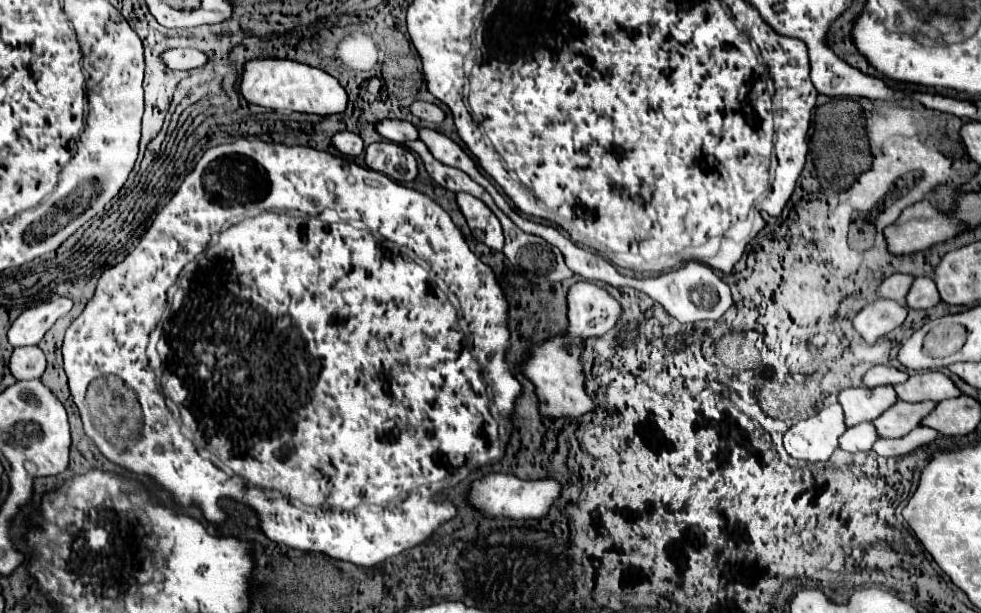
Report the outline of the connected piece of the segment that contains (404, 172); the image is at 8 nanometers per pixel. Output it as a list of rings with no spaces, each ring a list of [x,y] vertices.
[[[385,140],[365,148],[365,164],[395,182],[411,182],[417,176],[417,160],[413,152]]]

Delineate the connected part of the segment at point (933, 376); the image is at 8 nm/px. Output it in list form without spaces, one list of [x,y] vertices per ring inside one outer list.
[[[921,372],[911,374],[907,382],[895,384],[897,400],[903,402],[923,402],[923,400],[947,400],[961,396],[959,388],[941,372]]]

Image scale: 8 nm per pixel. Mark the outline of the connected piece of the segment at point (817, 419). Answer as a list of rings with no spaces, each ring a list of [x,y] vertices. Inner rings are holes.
[[[833,404],[791,426],[783,436],[783,446],[791,458],[819,462],[835,452],[843,432],[843,410],[839,404]]]

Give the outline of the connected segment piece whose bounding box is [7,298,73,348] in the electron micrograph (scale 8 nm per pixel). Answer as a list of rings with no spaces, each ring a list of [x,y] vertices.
[[[57,298],[53,302],[45,302],[23,310],[7,332],[9,344],[13,348],[39,344],[45,332],[55,324],[55,320],[65,316],[71,310],[71,306],[73,302],[69,298]]]

